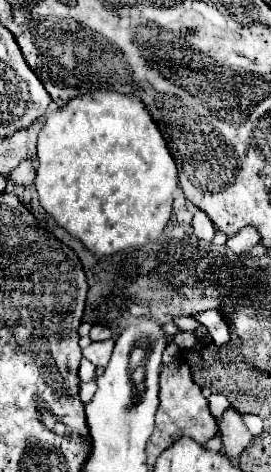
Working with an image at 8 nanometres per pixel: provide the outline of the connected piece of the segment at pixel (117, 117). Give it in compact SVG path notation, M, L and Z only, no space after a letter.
M97 91L75 97L65 107L55 109L47 115L39 133L37 161L35 187L41 207L97 255L111 255L155 241L171 219L173 193L179 189L177 165L151 111L137 95Z

